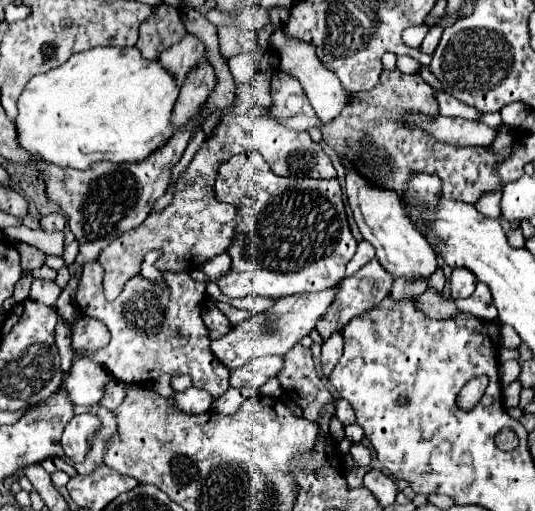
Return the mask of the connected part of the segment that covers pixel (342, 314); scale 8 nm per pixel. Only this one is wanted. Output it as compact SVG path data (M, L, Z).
M369 260L353 276L347 276L341 282L341 290L339 290L339 296L335 298L335 304L331 304L331 308L327 310L327 316L323 316L323 320L319 320L319 328L317 330L323 336L323 340L327 340L327 336L331 336L335 330L343 330L343 326L353 316L363 314L367 308L373 308L375 304L379 304L379 300L383 300L383 296L389 294L393 280L395 280L395 276L391 276L391 272L387 272L379 264L379 260Z

